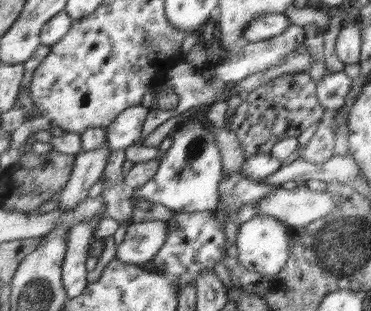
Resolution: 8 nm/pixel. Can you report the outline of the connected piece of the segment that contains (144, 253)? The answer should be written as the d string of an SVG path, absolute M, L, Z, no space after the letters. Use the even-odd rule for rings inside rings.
M141 221L128 226L122 243L116 247L115 259L128 264L149 264L164 244L167 235L164 221Z

